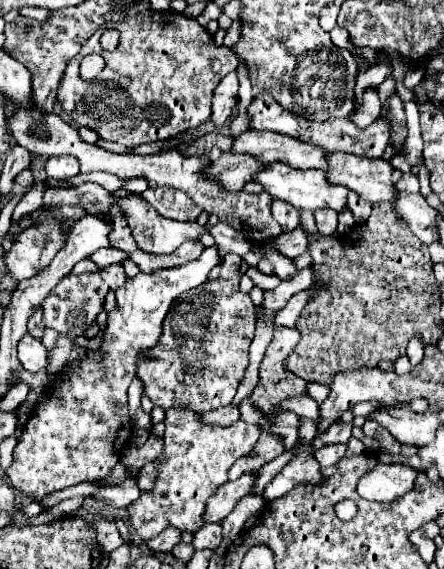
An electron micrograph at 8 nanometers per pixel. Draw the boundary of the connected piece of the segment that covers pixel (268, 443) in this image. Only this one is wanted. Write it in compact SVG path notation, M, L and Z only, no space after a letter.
M257 425L257 427L261 429L259 443L255 445L255 449L249 455L235 461L235 465L229 471L229 481L235 481L237 477L241 477L247 471L259 471L267 461L275 459L277 455L281 455L285 451L285 443L283 443L281 435L265 431L263 425Z

